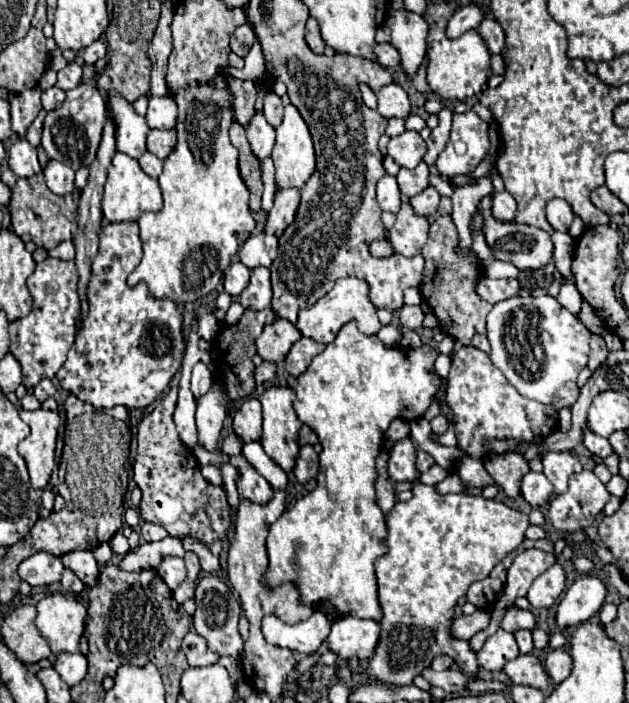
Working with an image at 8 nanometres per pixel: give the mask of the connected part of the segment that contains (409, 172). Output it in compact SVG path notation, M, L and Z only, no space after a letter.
M422 161L416 169L400 169L396 179L398 179L400 191L406 197L414 197L430 185L430 171L428 171L428 165Z

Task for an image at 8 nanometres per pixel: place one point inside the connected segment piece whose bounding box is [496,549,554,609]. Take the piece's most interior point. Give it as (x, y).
(530, 563)

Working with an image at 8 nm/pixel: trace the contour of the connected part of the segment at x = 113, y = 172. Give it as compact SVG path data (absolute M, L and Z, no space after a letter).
M116 153L108 167L108 181L104 185L104 197L102 197L104 217L112 223L132 221L132 219L138 219L144 211L160 211L160 209L162 209L162 193L160 193L158 181L148 177L140 169L136 159L124 153Z

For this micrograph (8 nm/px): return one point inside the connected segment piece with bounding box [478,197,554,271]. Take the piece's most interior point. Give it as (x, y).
(527, 247)

